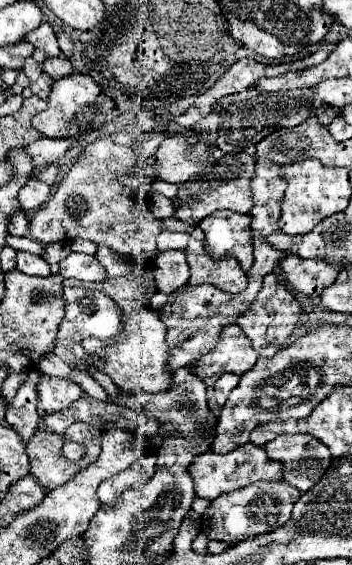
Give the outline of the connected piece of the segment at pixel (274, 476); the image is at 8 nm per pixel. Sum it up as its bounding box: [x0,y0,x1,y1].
[189,442,283,501]

